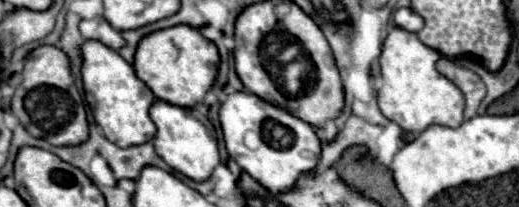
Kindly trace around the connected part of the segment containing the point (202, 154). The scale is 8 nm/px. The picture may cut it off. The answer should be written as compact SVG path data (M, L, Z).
M155 100L149 114L157 126L157 134L153 138L155 152L177 172L185 174L191 180L207 180L213 168L220 163L219 150L214 127L208 123L209 105L202 102L190 108L175 106L163 100Z

